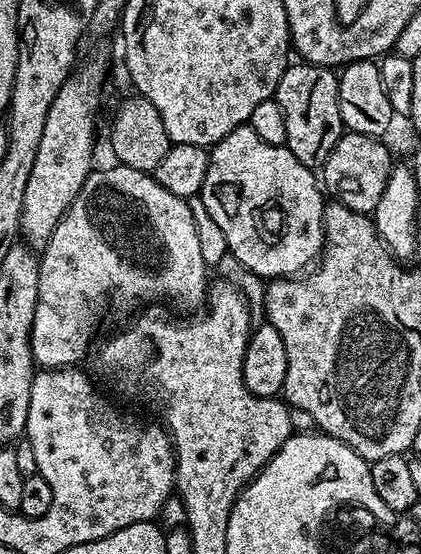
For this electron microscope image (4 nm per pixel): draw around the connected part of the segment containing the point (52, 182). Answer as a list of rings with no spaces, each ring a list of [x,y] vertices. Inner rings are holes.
[[[100,58],[82,62],[75,73],[64,81],[62,88],[58,88],[58,96],[54,96],[54,104],[50,104],[50,112],[46,112],[46,129],[42,131],[42,140],[38,143],[38,156],[34,156],[34,169],[30,171],[30,181],[26,184],[26,196],[22,196],[20,234],[32,248],[42,248],[50,240],[54,228],[58,228],[82,184],[94,169],[92,145],[96,142],[96,109],[100,106],[100,89],[104,86],[108,66]]]

